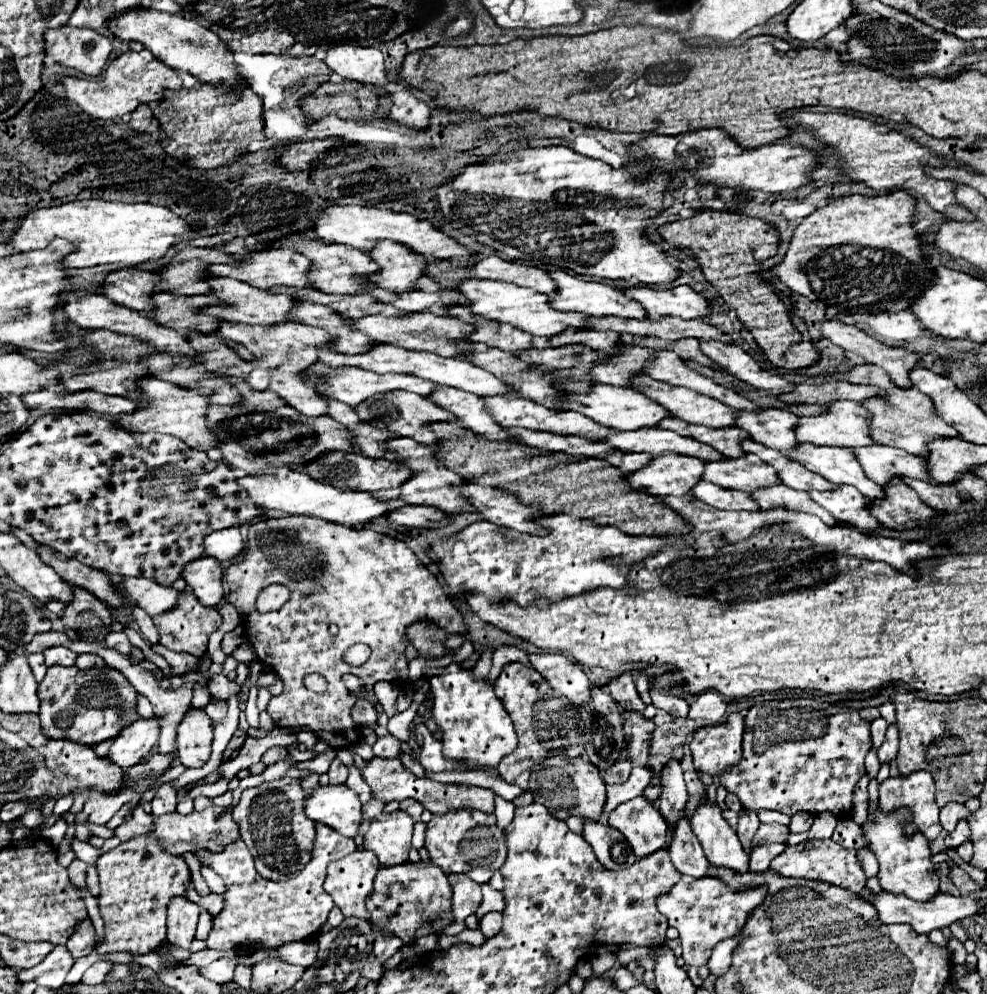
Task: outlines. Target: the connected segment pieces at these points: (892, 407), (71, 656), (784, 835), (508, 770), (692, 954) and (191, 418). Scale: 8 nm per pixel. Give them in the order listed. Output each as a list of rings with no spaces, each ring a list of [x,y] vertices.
[[[860,365],[854,367],[846,381],[850,383],[862,383],[862,385],[878,385],[884,391],[888,391],[886,399],[870,399],[870,403],[862,403],[868,411],[874,411],[874,419],[870,419],[870,431],[874,435],[876,443],[882,445],[890,445],[890,447],[898,447],[904,449],[912,455],[918,457],[926,457],[930,455],[928,443],[932,443],[934,439],[944,439],[944,437],[960,437],[960,433],[950,427],[946,421],[942,421],[936,415],[934,403],[928,395],[916,391],[916,389],[900,389],[894,383],[890,383],[890,375],[886,371],[882,371],[876,365]]]
[[[50,647],[44,651],[44,657],[46,657],[46,667],[52,667],[52,665],[70,667],[76,663],[76,653],[66,647]]]
[[[770,823],[770,825],[760,825],[760,829],[754,835],[754,847],[758,843],[786,843],[790,831],[786,825],[780,823]]]
[[[522,663],[506,665],[504,671],[500,673],[500,677],[498,677],[496,683],[494,683],[494,693],[496,693],[496,697],[502,701],[504,709],[506,709],[508,715],[510,715],[510,719],[514,721],[514,729],[516,729],[518,739],[520,739],[518,749],[516,749],[514,753],[510,753],[508,759],[502,759],[502,763],[498,765],[498,773],[500,773],[500,777],[502,777],[506,783],[518,785],[520,789],[526,791],[526,789],[528,789],[530,773],[532,773],[532,769],[534,769],[536,763],[540,763],[542,759],[552,757],[552,755],[556,755],[556,753],[560,753],[560,751],[566,751],[566,755],[568,755],[568,747],[572,747],[572,745],[580,745],[580,747],[582,747],[580,739],[578,739],[576,735],[572,735],[572,729],[576,729],[576,725],[580,723],[580,715],[578,715],[576,707],[574,707],[572,703],[568,703],[566,697],[564,697],[564,699],[560,699],[560,697],[556,699],[552,687],[546,683],[546,679],[544,679],[536,669],[526,667],[526,665],[522,665]]]
[[[682,875],[682,879],[674,885],[670,895],[662,895],[658,899],[658,911],[668,917],[670,927],[676,927],[680,933],[680,945],[682,945],[682,959],[686,965],[702,967],[708,963],[712,949],[722,939],[734,937],[742,931],[746,919],[752,915],[752,911],[764,903],[768,893],[768,887],[760,885],[760,891],[746,891],[740,893],[738,889],[726,885],[722,879],[716,877],[704,877],[694,879],[688,875]]]
[[[154,377],[142,379],[140,381],[140,395],[142,399],[138,399],[138,411],[134,411],[132,415],[122,415],[118,419],[118,423],[128,429],[128,431],[138,431],[138,433],[148,433],[148,431],[158,431],[158,433],[170,433],[176,435],[178,439],[182,439],[186,445],[190,445],[192,449],[198,451],[208,451],[216,445],[220,445],[222,441],[210,431],[206,415],[208,415],[208,395],[212,395],[212,389],[186,389],[180,387],[176,383],[168,383],[168,381],[160,381]]]

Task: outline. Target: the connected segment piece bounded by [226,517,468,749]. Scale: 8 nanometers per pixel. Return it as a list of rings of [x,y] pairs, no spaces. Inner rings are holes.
[[[284,517],[284,519],[264,519],[250,525],[248,533],[248,545],[242,555],[244,561],[234,563],[226,571],[226,581],[230,587],[228,603],[236,607],[236,611],[246,619],[246,637],[252,643],[256,655],[260,655],[260,661],[268,665],[276,675],[280,675],[284,683],[284,691],[278,697],[272,697],[266,711],[270,713],[272,721],[278,727],[292,727],[302,729],[308,727],[312,733],[318,735],[320,741],[328,743],[332,749],[342,749],[348,745],[356,745],[358,725],[352,721],[352,707],[358,701],[358,695],[346,693],[346,687],[340,685],[340,679],[344,673],[352,673],[360,677],[362,687],[366,689],[364,699],[368,699],[372,705],[378,703],[374,695],[374,683],[378,681],[408,681],[408,659],[404,655],[408,637],[406,629],[412,623],[418,623],[422,619],[440,625],[448,635],[458,633],[466,637],[468,627],[462,619],[462,613],[454,607],[450,597],[444,593],[442,585],[438,583],[436,575],[432,575],[412,553],[412,549],[404,541],[396,541],[388,535],[376,533],[372,529],[352,529],[348,525],[338,523],[326,523],[320,517]],[[282,583],[292,591],[290,601],[278,609],[276,613],[256,613],[256,597],[260,589]],[[330,623],[338,625],[338,633],[330,635],[328,627]],[[364,643],[372,649],[370,659],[360,665],[352,667],[342,661],[342,653],[356,645]],[[310,673],[318,673],[326,677],[328,691],[324,693],[312,693],[304,687],[304,677]]]

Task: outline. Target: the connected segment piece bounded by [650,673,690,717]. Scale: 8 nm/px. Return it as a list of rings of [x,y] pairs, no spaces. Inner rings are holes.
[[[670,673],[666,675],[660,675],[652,689],[650,689],[650,697],[652,697],[652,703],[658,707],[658,709],[664,709],[668,711],[670,715],[674,717],[688,717],[688,703],[680,697],[680,687],[670,683]]]

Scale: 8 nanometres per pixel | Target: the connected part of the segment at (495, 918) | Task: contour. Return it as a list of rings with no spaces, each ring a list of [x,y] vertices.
[[[488,913],[484,915],[484,919],[480,921],[480,931],[490,939],[496,937],[502,929],[502,913]]]

